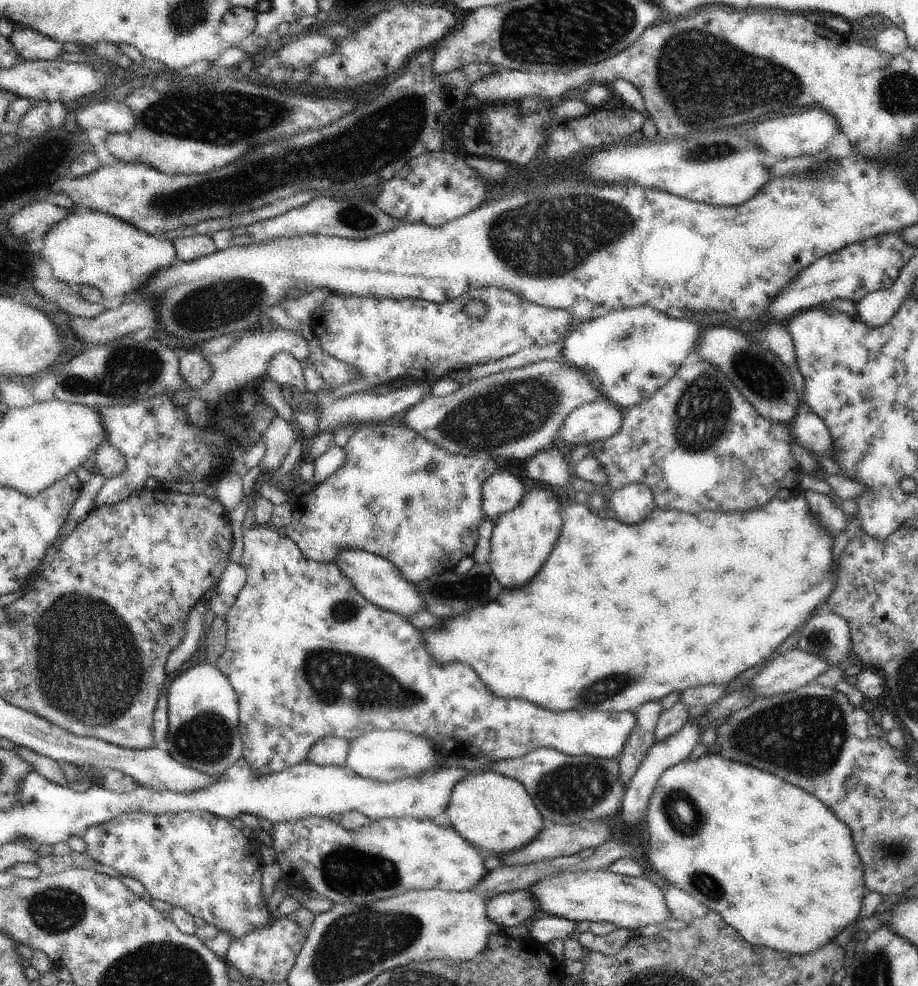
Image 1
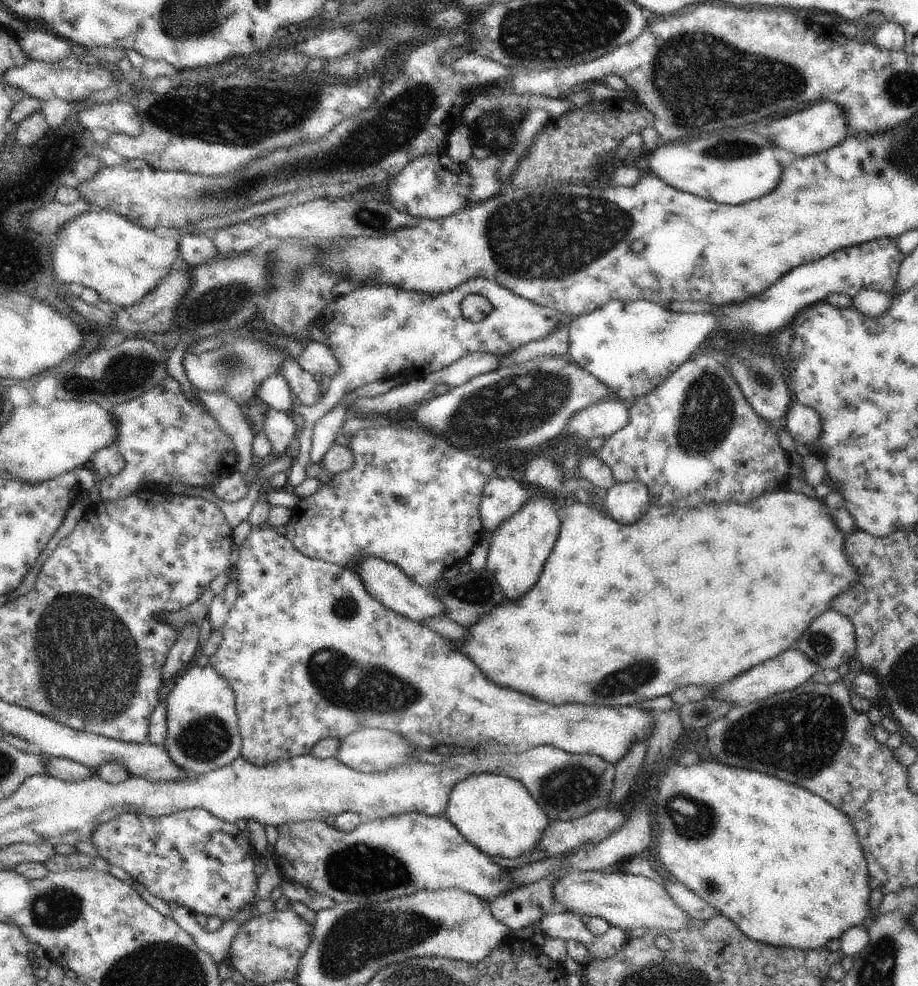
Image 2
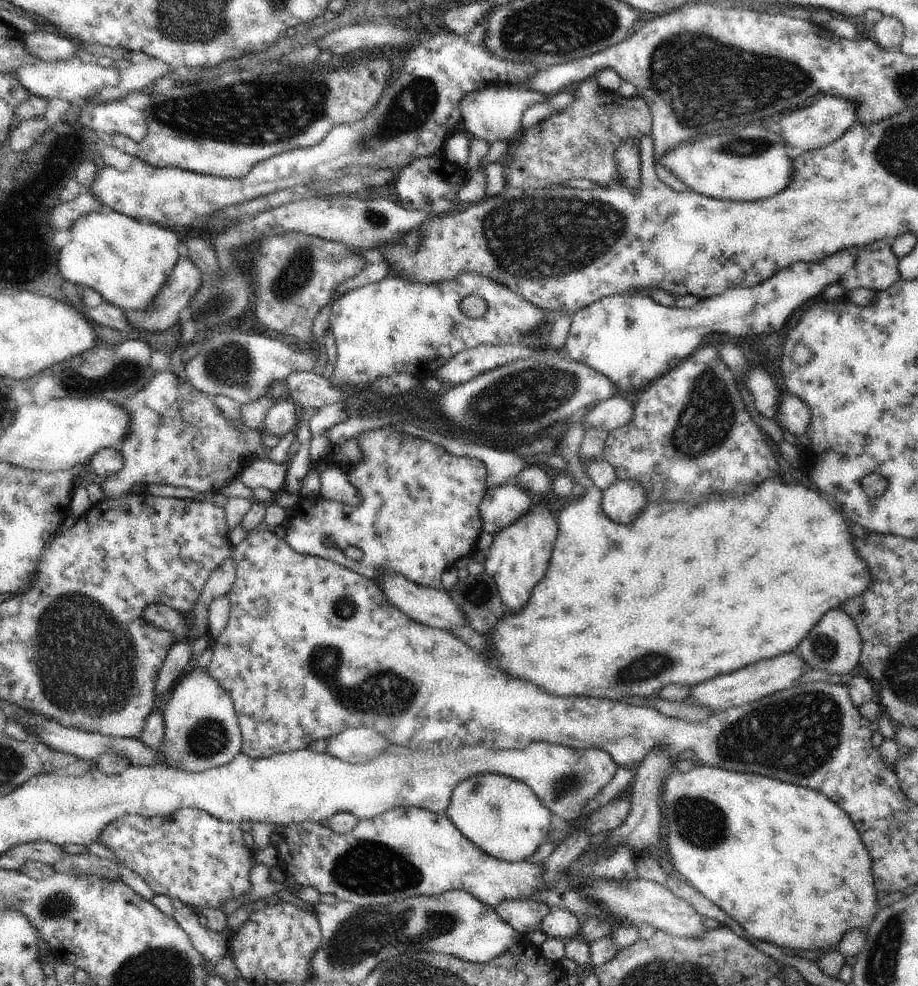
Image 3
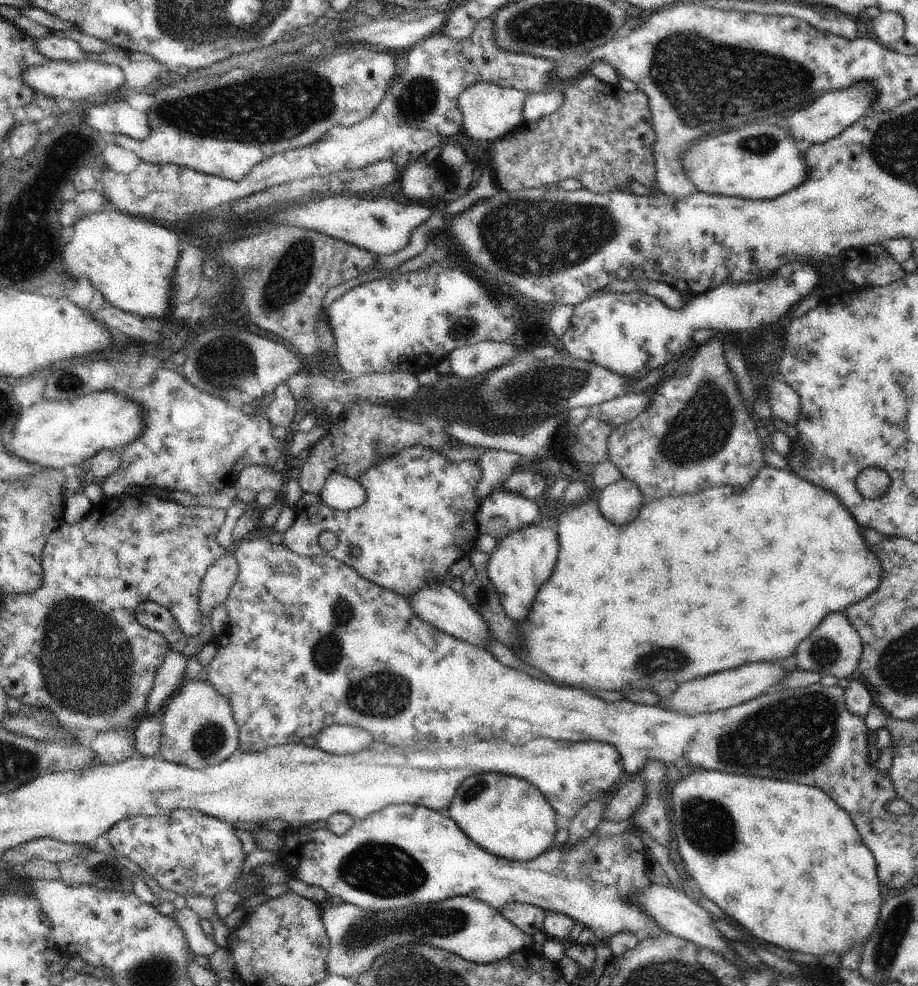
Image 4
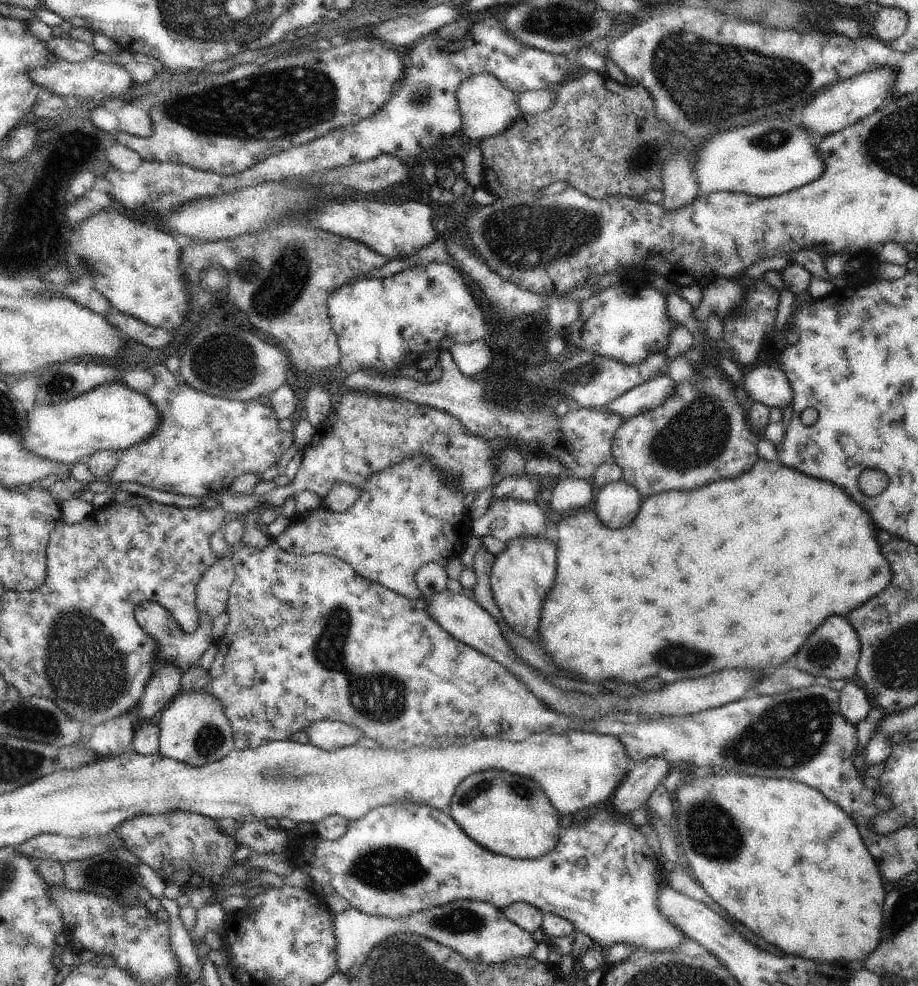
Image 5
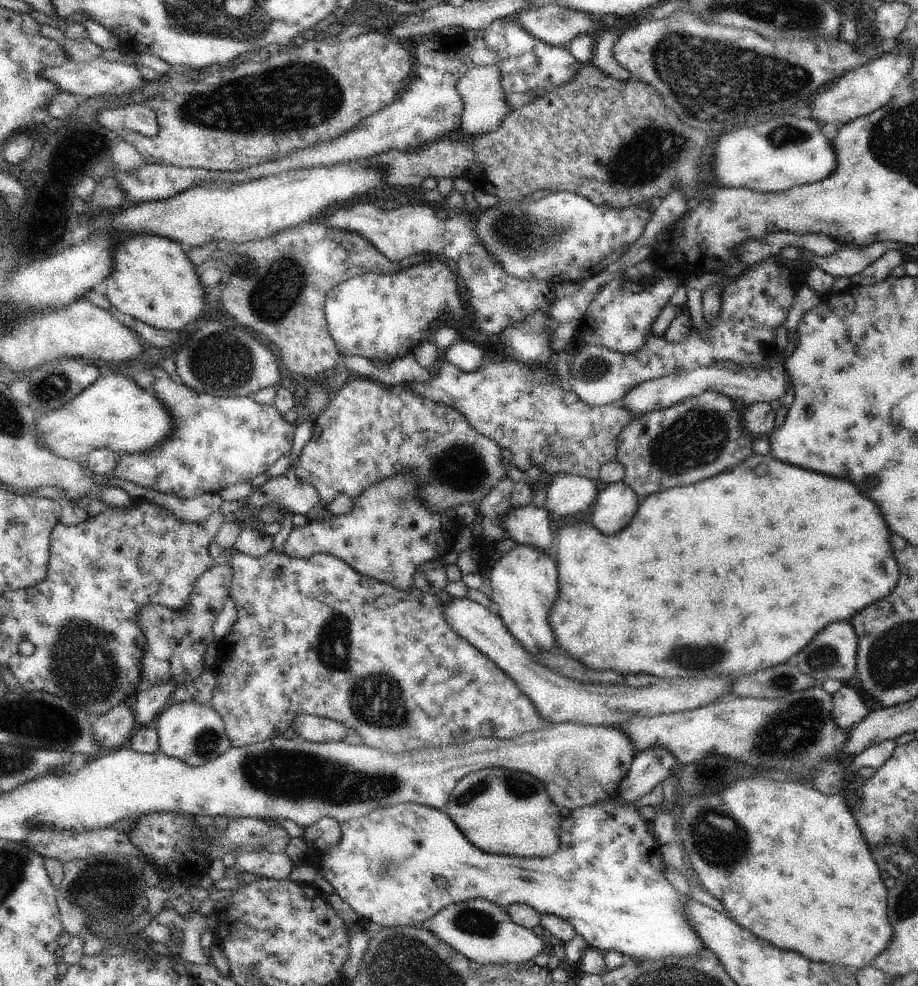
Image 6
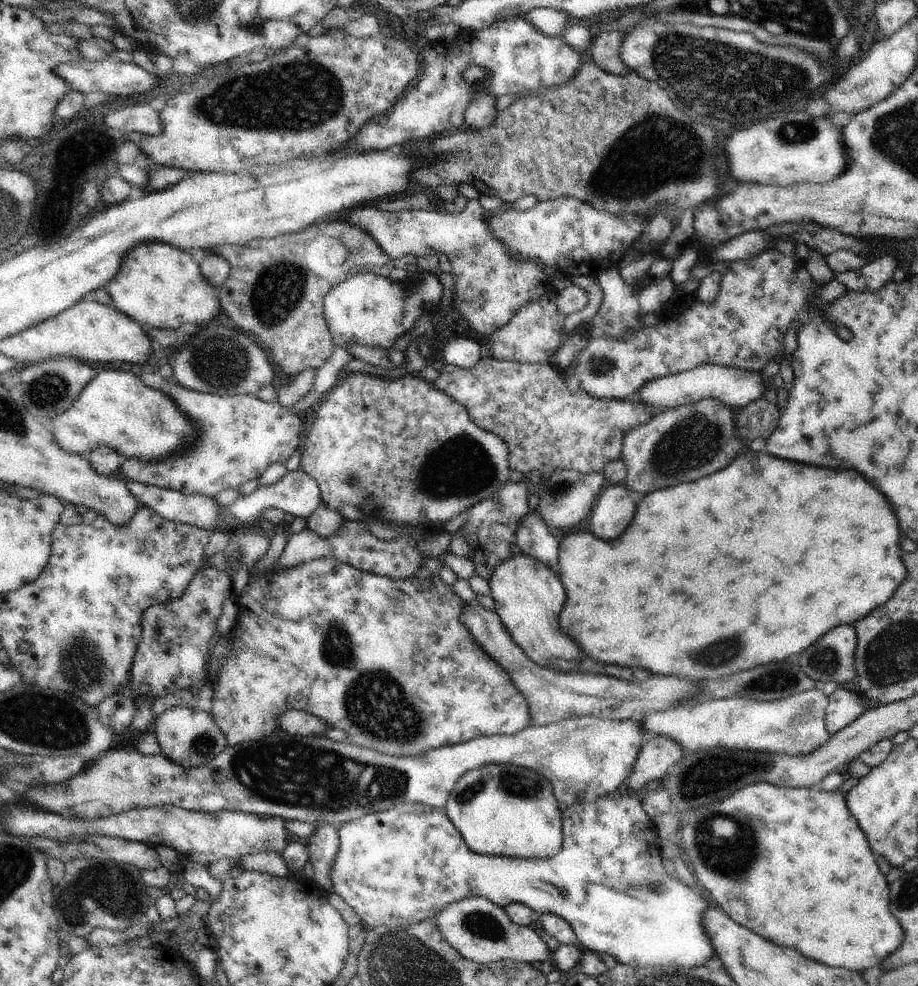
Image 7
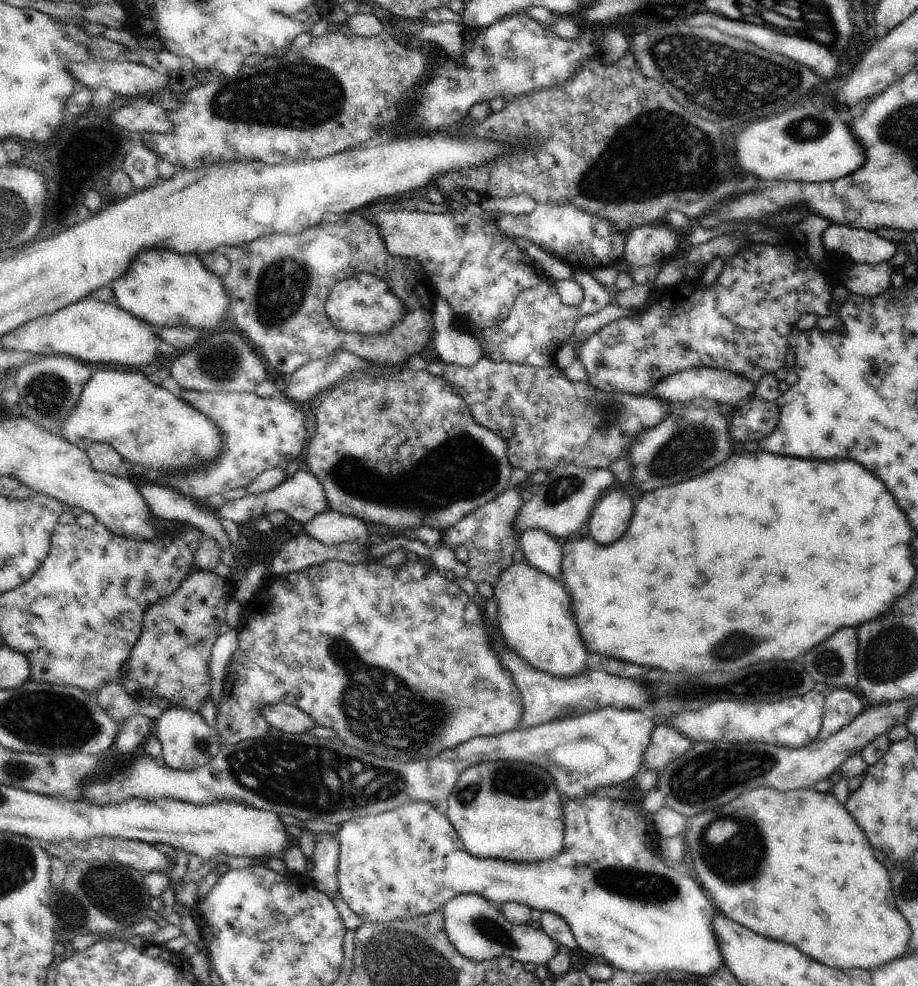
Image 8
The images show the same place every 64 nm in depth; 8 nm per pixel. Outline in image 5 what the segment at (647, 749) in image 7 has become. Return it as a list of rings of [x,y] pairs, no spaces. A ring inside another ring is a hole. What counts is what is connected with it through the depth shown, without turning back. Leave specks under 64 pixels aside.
[[[660,757],[632,766],[611,797],[613,812],[628,815],[644,806],[660,780],[662,782],[670,771],[670,763]]]

